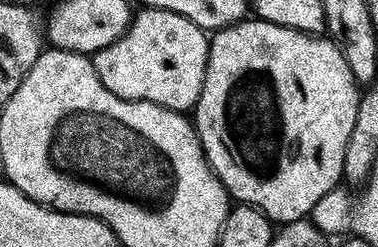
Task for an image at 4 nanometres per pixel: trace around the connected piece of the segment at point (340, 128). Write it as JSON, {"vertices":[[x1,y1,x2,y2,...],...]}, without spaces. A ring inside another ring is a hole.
{"vertices":[[244,19,224,29,214,30,210,34,207,47,207,66,205,67,205,83,201,87,199,102,193,110,193,124,199,134,199,142,203,153,207,156,211,170,219,177,228,194,236,202,252,205,261,210,272,223,286,223,306,218,317,207,317,203,331,189,340,184,345,163,345,147,349,147,349,135,352,134,353,123,356,122,361,89,353,72,346,63,345,55,335,41,323,35,302,33,289,27,281,27,277,23,269,23,258,19]]}

